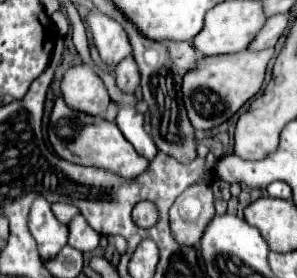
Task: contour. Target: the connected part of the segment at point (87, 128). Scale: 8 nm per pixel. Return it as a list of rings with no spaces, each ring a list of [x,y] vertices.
[[[56,104],[50,114],[48,124],[48,140],[56,154],[72,164],[94,166],[106,172],[118,174],[122,178],[136,178],[138,174],[148,170],[148,160],[142,158],[134,146],[124,138],[120,128],[114,122],[108,122],[98,116],[86,116],[74,110],[68,110],[64,104]]]

